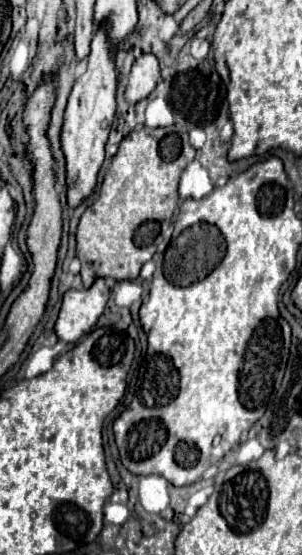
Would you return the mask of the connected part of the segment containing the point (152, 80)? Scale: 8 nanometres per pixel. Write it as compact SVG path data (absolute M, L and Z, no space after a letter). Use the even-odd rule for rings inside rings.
M143 53L135 59L131 73L129 73L129 83L125 89L125 99L135 105L137 101L145 99L157 85L159 81L159 61L153 53Z

